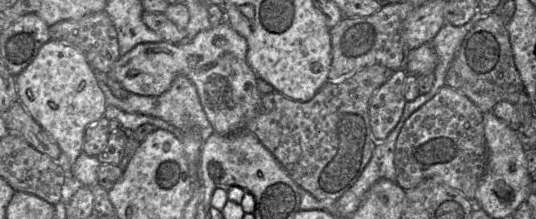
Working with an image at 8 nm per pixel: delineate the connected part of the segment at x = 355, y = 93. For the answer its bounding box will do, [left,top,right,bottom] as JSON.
[246,65,393,200]

